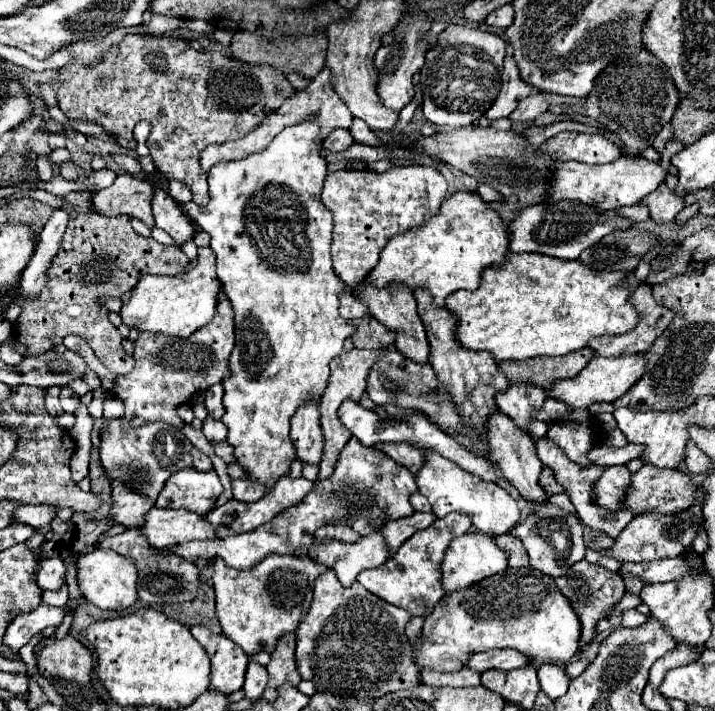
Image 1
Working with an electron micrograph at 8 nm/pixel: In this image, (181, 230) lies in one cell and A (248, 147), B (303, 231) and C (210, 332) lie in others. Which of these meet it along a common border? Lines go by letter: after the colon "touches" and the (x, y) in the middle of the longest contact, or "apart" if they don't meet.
A: apart
B: touches (189, 216)
C: apart

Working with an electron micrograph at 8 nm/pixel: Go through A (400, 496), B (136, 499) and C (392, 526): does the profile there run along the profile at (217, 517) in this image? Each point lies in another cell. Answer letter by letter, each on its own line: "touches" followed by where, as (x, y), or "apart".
A: touches (269, 519)
B: apart
C: apart

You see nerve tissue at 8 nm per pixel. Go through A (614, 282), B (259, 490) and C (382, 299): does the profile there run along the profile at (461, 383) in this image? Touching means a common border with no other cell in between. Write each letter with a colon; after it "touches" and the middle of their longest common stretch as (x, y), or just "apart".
A: touches (463, 345)
B: apart
C: touches (423, 325)

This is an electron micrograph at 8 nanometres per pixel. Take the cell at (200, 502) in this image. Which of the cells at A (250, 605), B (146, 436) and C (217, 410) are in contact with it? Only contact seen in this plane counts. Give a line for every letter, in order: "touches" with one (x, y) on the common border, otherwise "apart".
A: apart
B: touches (169, 477)
C: apart

